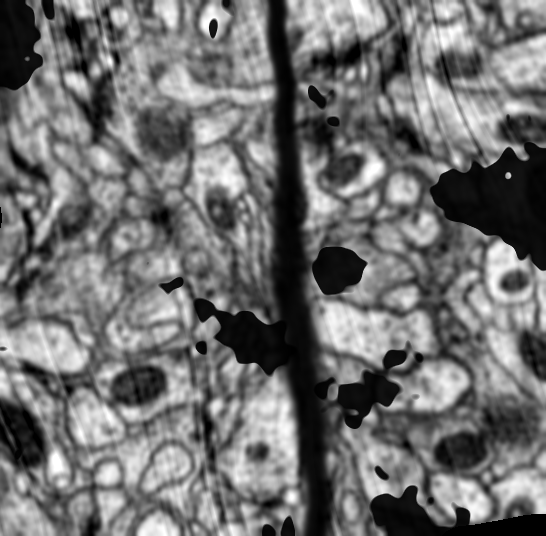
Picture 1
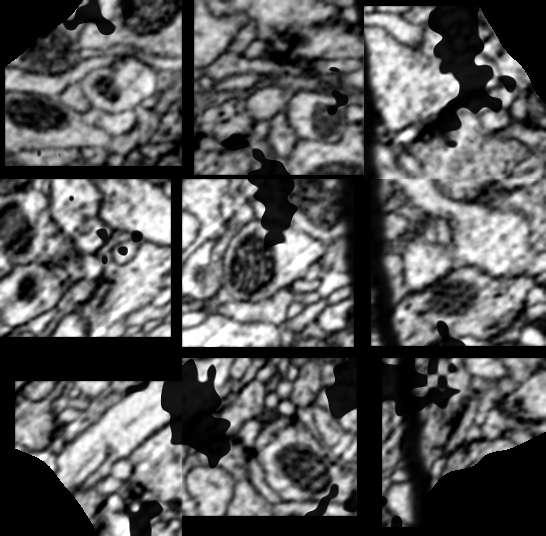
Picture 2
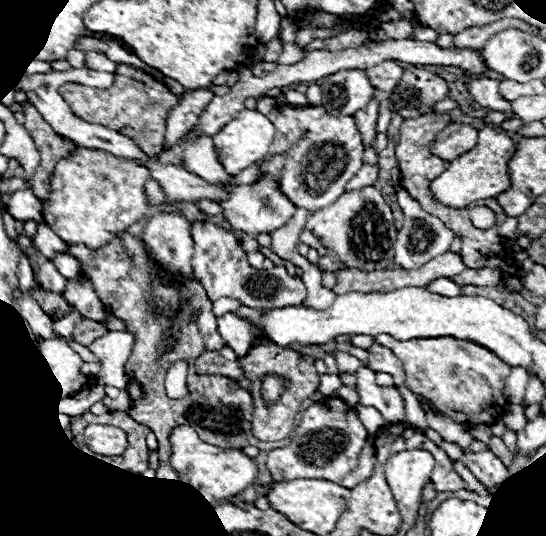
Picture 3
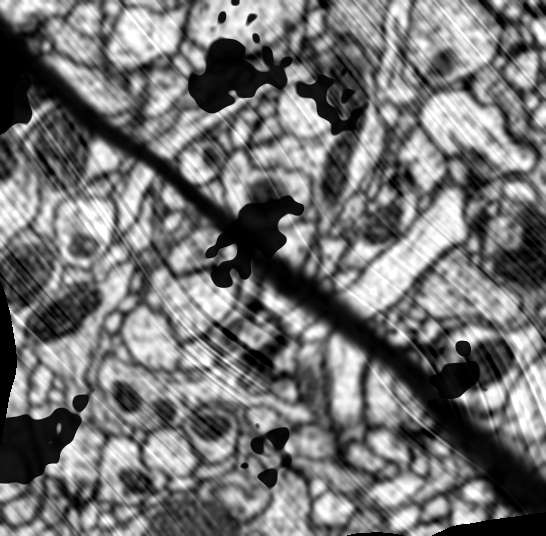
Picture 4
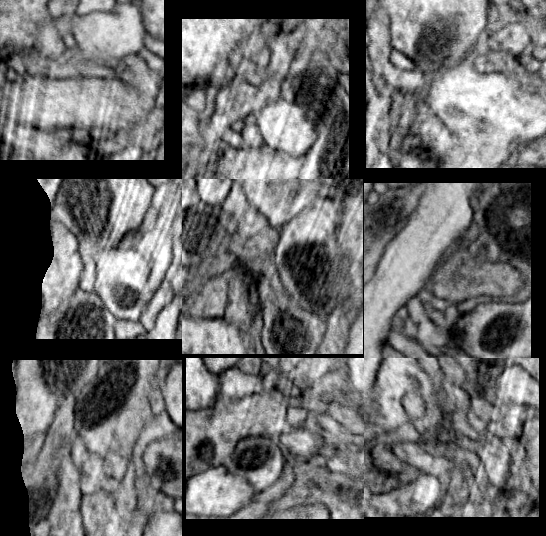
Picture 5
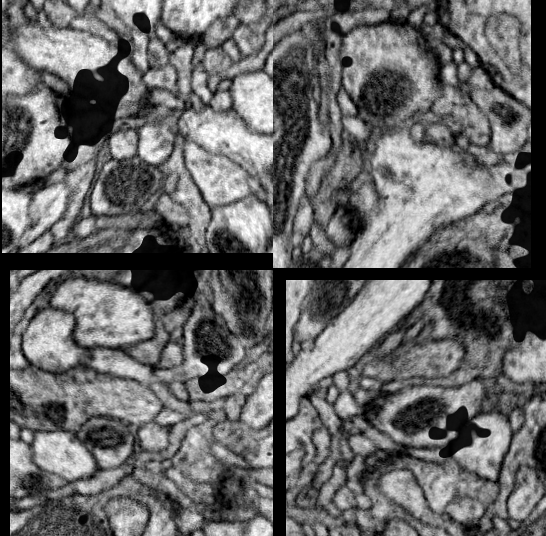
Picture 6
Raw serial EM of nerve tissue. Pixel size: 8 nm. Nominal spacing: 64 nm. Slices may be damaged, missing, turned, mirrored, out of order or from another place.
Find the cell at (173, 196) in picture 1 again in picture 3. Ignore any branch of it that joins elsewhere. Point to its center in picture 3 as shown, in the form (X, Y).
(221, 307)

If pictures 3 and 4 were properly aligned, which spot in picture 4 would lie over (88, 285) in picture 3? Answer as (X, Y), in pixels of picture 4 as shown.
(516, 71)

